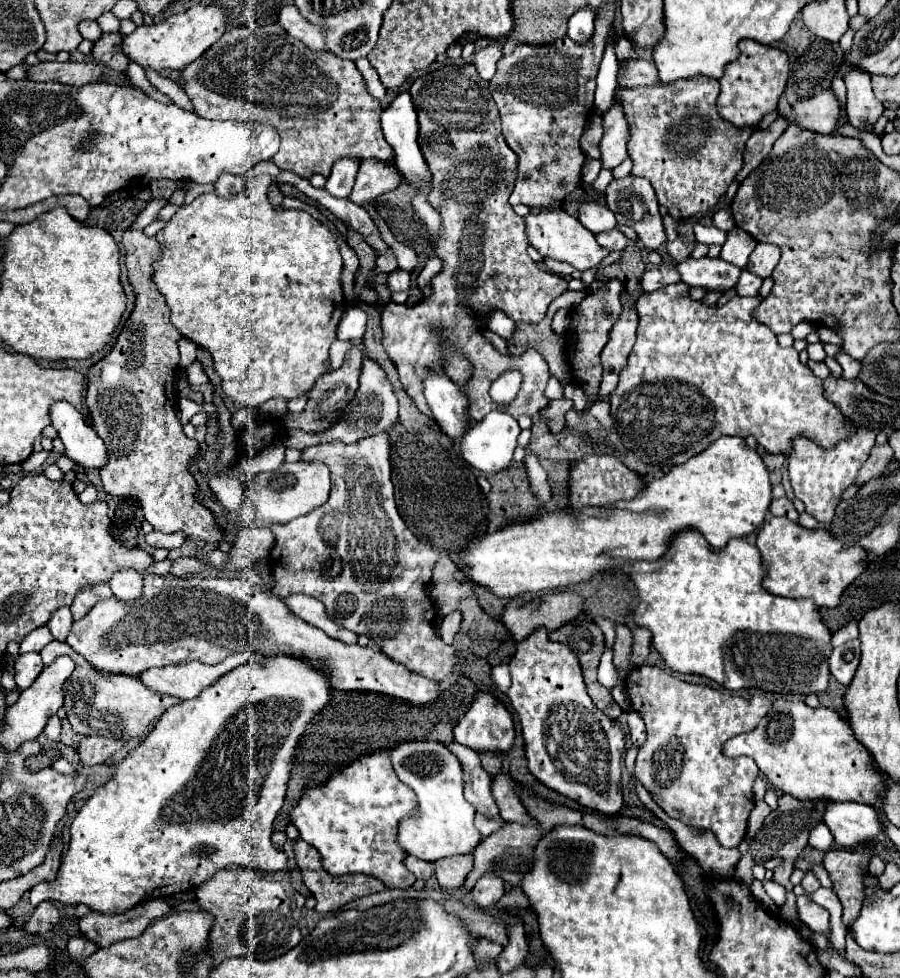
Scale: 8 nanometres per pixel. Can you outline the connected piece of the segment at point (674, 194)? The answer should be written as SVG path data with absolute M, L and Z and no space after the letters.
M695 77L695 81L677 81L675 85L651 85L651 87L623 87L617 89L627 125L629 141L627 153L633 161L631 175L645 177L657 195L659 205L665 205L669 215L675 219L689 219L701 211L711 209L733 183L735 173L743 165L743 149L751 137L751 129L737 129L727 123L715 107L719 95L719 81L707 81L705 77Z

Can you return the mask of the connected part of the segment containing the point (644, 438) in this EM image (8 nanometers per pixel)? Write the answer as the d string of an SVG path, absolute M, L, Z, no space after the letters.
M672 284L671 287L663 287L663 289L657 289L653 293L643 293L637 299L637 317L639 317L637 341L635 341L635 347L633 347L633 351L629 355L627 367L619 375L617 389L609 397L609 401L611 401L611 417L615 421L615 429L617 429L619 437L621 437L621 443L631 453L635 453L641 461L645 461L649 465L657 465L661 469L669 469L669 467L685 463L693 455L705 451L715 439L719 439L723 435L735 435L735 437L741 437L741 439L753 435L757 439L757 443L763 445L769 453L785 453L785 451L791 449L795 437L801 435L801 433L809 433L809 439L817 441L823 447L833 447L837 441L841 441L841 437L847 437L847 435L853 433L851 421L847 421L839 413L839 409L835 405L831 405L831 401L827 401L823 397L823 381L819 377L815 377L809 367L799 363L799 353L793 347L787 347L787 349L779 347L777 339L775 339L775 333L771 329L767 329L767 325L761 325L761 323L757 323L751 317L751 309L753 309L753 305L759 305L757 301L761 297L733 297L723 307L715 307L715 305L713 307L705 307L701 301L693 301L689 297L689 290L690 287L688 285L681 287L680 285Z

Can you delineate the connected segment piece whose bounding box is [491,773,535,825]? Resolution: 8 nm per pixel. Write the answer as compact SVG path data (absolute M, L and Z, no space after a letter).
M501 773L491 781L491 793L495 797L495 803L499 807L499 815L507 823L521 823L521 825L533 825L535 821L527 815L525 807L521 805L521 799L517 791L513 789L513 781L509 775Z

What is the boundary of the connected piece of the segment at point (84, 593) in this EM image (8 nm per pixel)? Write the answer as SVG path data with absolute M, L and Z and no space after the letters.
M99 583L99 585L91 585L91 587L81 589L81 591L75 595L73 603L71 603L73 621L83 619L97 601L107 599L107 597L111 597L111 595L113 595L113 593L111 593L111 589L109 589L107 583Z

